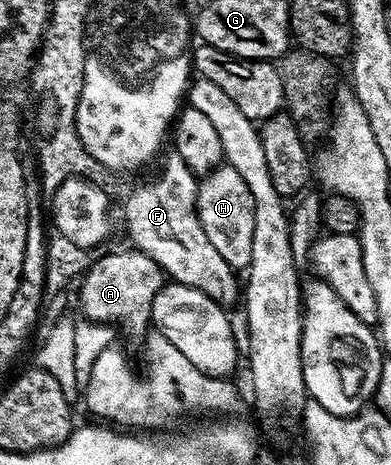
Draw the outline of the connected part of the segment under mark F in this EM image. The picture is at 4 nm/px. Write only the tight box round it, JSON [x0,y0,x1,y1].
[124,153,240,308]

